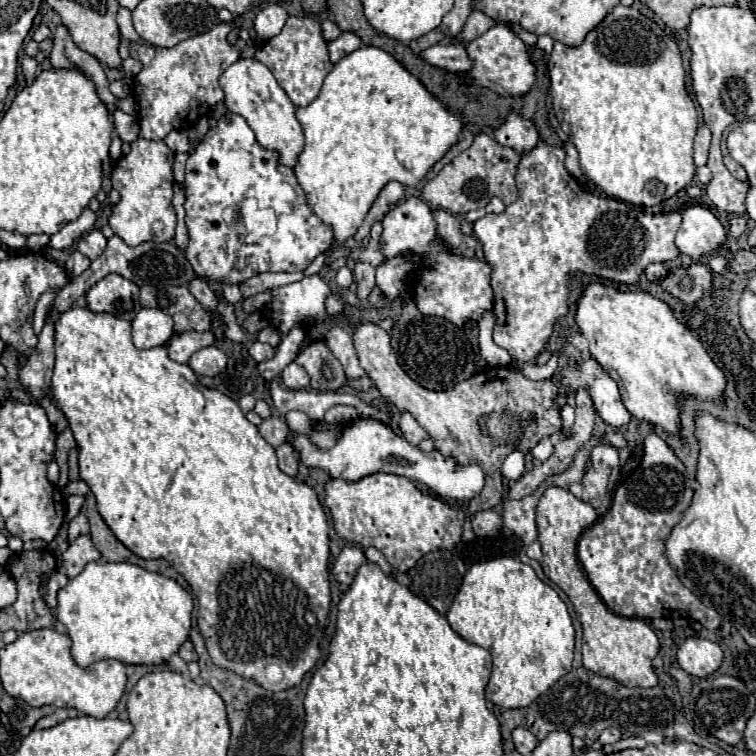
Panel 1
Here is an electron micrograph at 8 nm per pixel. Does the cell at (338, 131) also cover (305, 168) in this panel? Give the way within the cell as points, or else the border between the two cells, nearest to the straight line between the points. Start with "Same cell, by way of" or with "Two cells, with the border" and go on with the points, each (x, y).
Same cell, by way of (319, 151)

